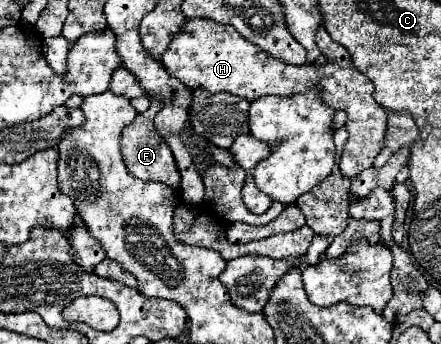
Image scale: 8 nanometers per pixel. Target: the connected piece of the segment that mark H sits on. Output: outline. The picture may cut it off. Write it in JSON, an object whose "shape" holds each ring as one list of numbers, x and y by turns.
{"shape":[[190,19,184,31,174,35,162,61,164,67,168,67,166,71,180,79,188,91,194,91,198,87,210,93,228,91,250,103,266,95,290,97,316,87,322,95,324,105,334,111,346,111,344,127,348,131,348,141,340,157,340,171,346,177,356,177,360,175,360,171,368,169,374,163,376,151,380,151,380,147,384,145,386,109,374,101,372,81,354,67,346,47,332,41,324,27,320,27,320,31,316,33,316,43,320,53,326,57,324,65,292,66,280,63,258,45,246,41,232,25,220,25,212,19]]}

